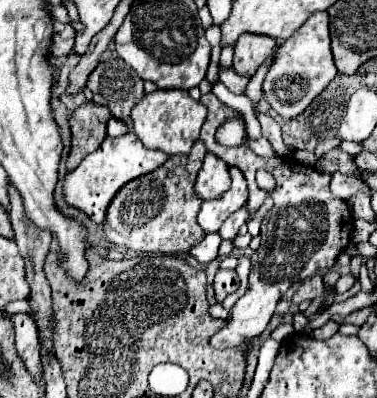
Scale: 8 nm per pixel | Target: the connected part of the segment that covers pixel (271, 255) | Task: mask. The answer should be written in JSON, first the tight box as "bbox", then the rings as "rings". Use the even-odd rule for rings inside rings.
{"bbox":[200,94,352,350],"rings":[[[204,94],[200,102],[208,108],[208,118],[202,126],[200,140],[204,142],[206,150],[214,156],[220,156],[228,166],[236,166],[244,178],[246,178],[248,188],[248,220],[254,216],[255,212],[263,204],[266,197],[272,197],[274,206],[266,214],[264,224],[262,222],[262,246],[260,250],[254,252],[252,256],[252,270],[250,270],[250,280],[248,280],[248,290],[238,302],[232,306],[228,324],[226,328],[220,329],[212,338],[210,344],[212,348],[225,350],[230,348],[244,348],[250,346],[252,338],[260,336],[278,304],[282,294],[292,286],[298,284],[306,278],[310,278],[316,270],[328,270],[336,264],[338,254],[348,246],[350,234],[352,234],[352,210],[348,208],[346,200],[332,196],[330,192],[330,174],[316,170],[314,166],[304,166],[300,162],[294,162],[292,158],[262,158],[256,156],[252,150],[246,146],[240,148],[224,148],[216,142],[216,131],[226,118],[240,116],[232,108],[224,106],[214,94]],[[258,170],[268,170],[274,174],[278,188],[276,192],[262,192],[256,186],[254,174]]]}

